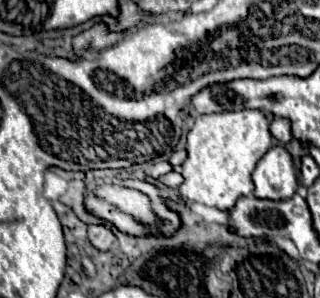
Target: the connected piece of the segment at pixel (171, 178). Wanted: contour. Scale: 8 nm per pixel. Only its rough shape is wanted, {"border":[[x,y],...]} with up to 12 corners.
{"border":[[176,171],[162,175],[159,181],[179,192],[184,178]]}

